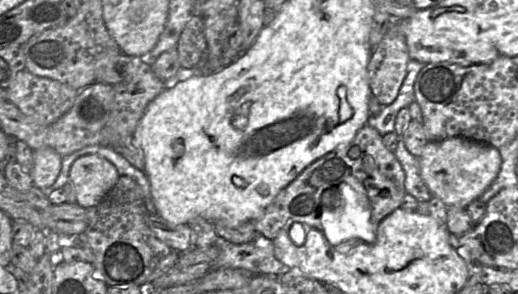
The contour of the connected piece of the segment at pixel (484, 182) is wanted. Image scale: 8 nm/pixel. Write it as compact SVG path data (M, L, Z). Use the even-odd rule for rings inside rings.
M450 137L442 141L429 141L420 157L421 177L433 196L440 198L447 206L466 207L483 194L496 179L502 159L498 148L463 137Z

